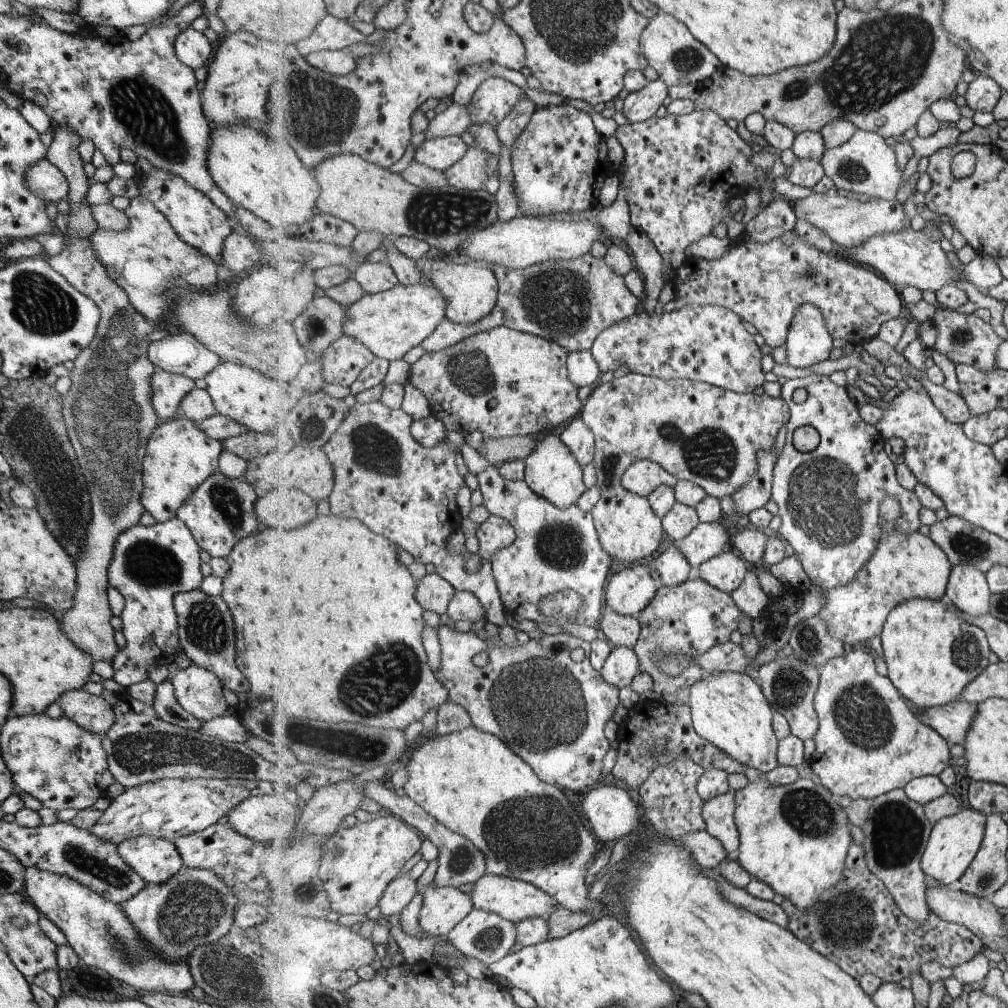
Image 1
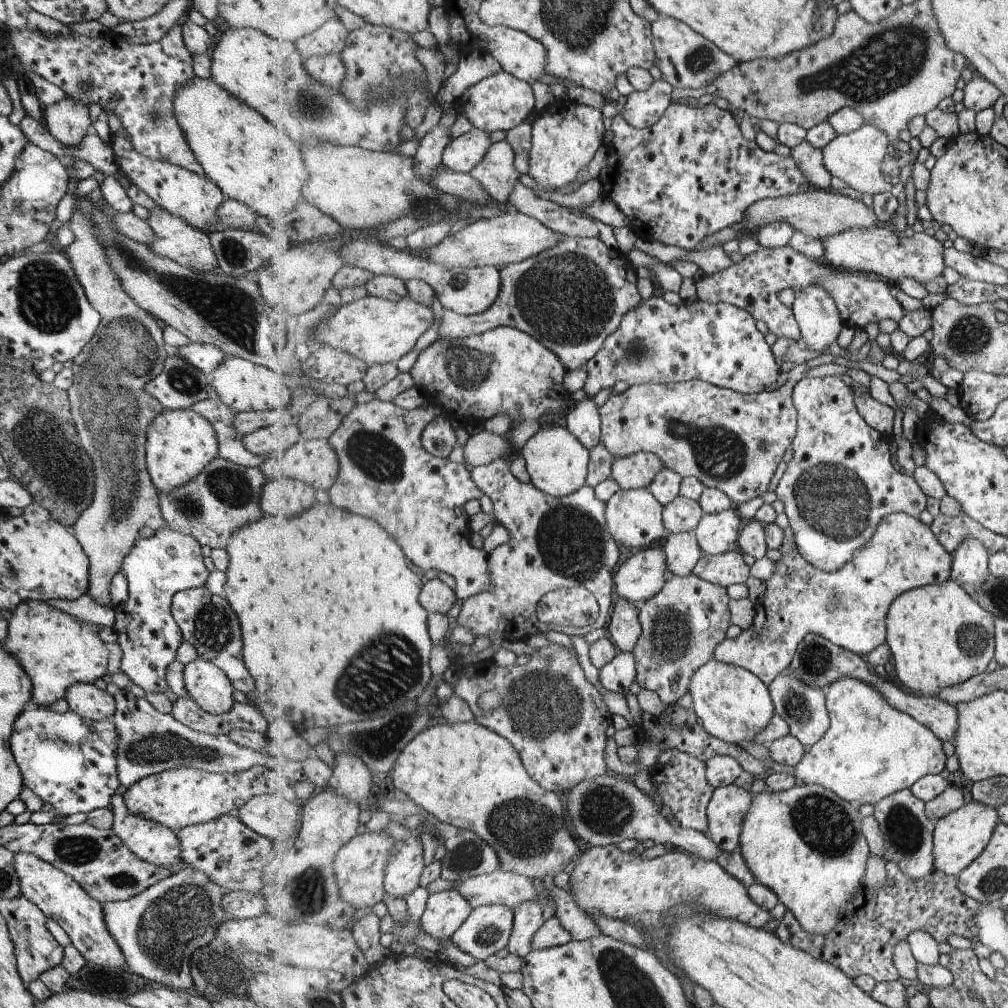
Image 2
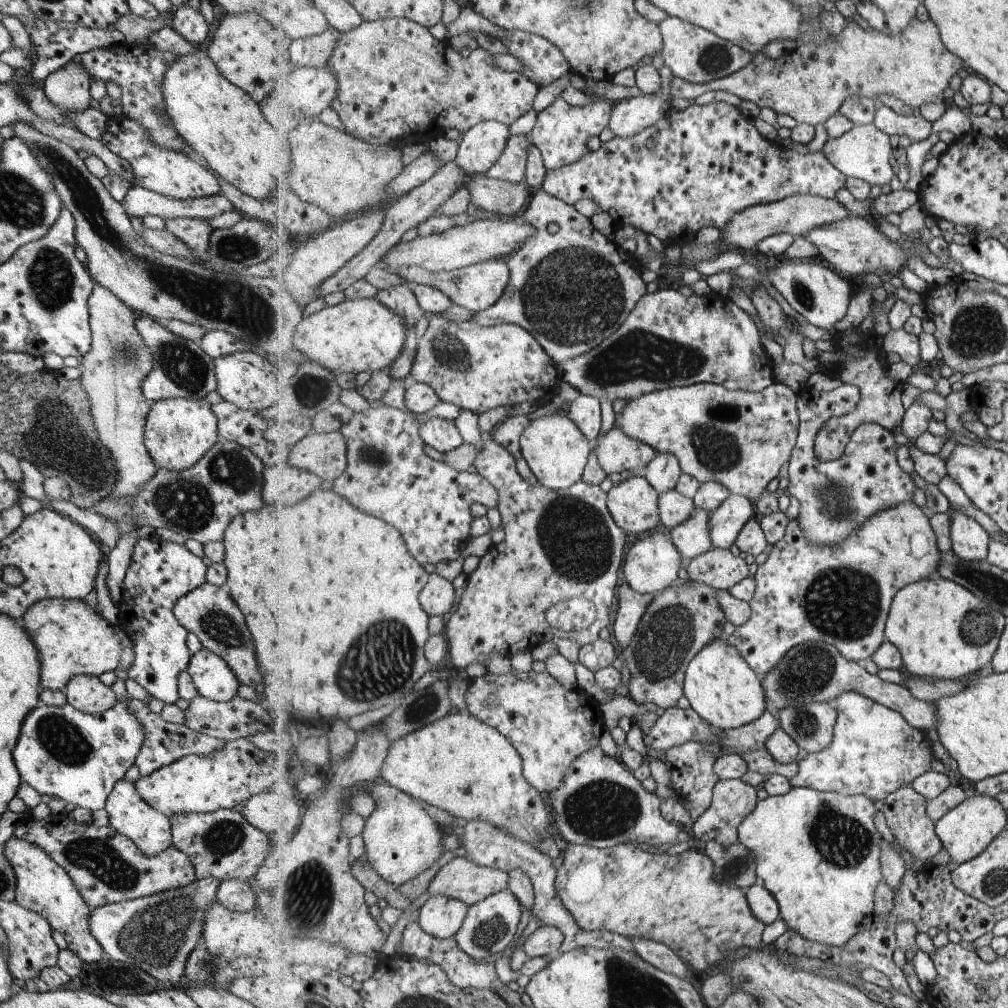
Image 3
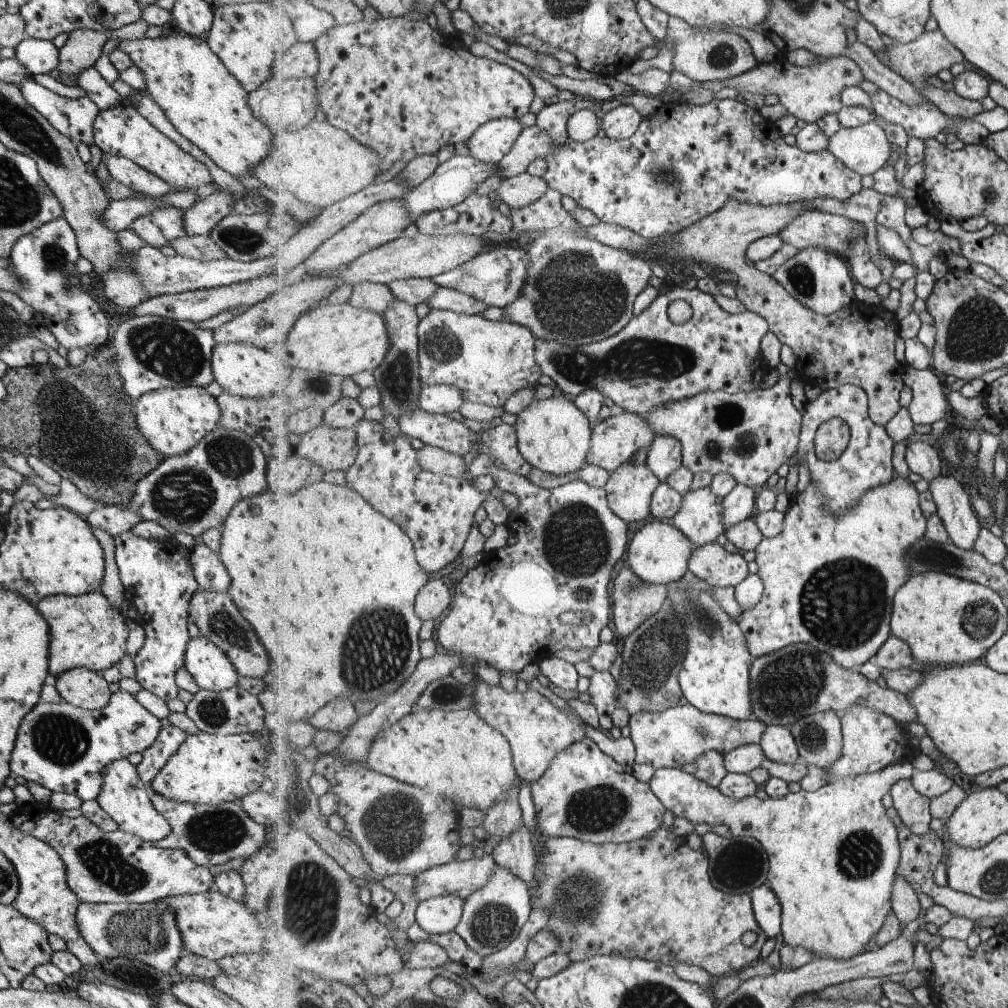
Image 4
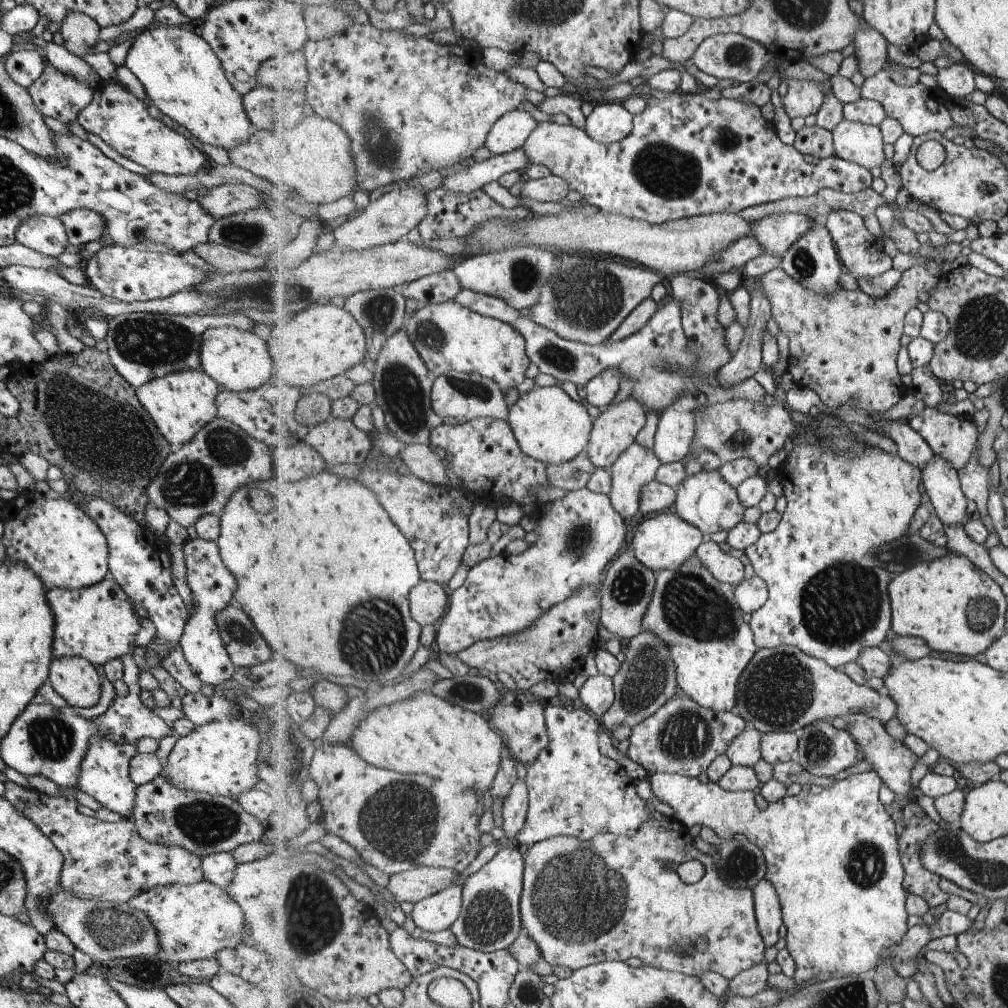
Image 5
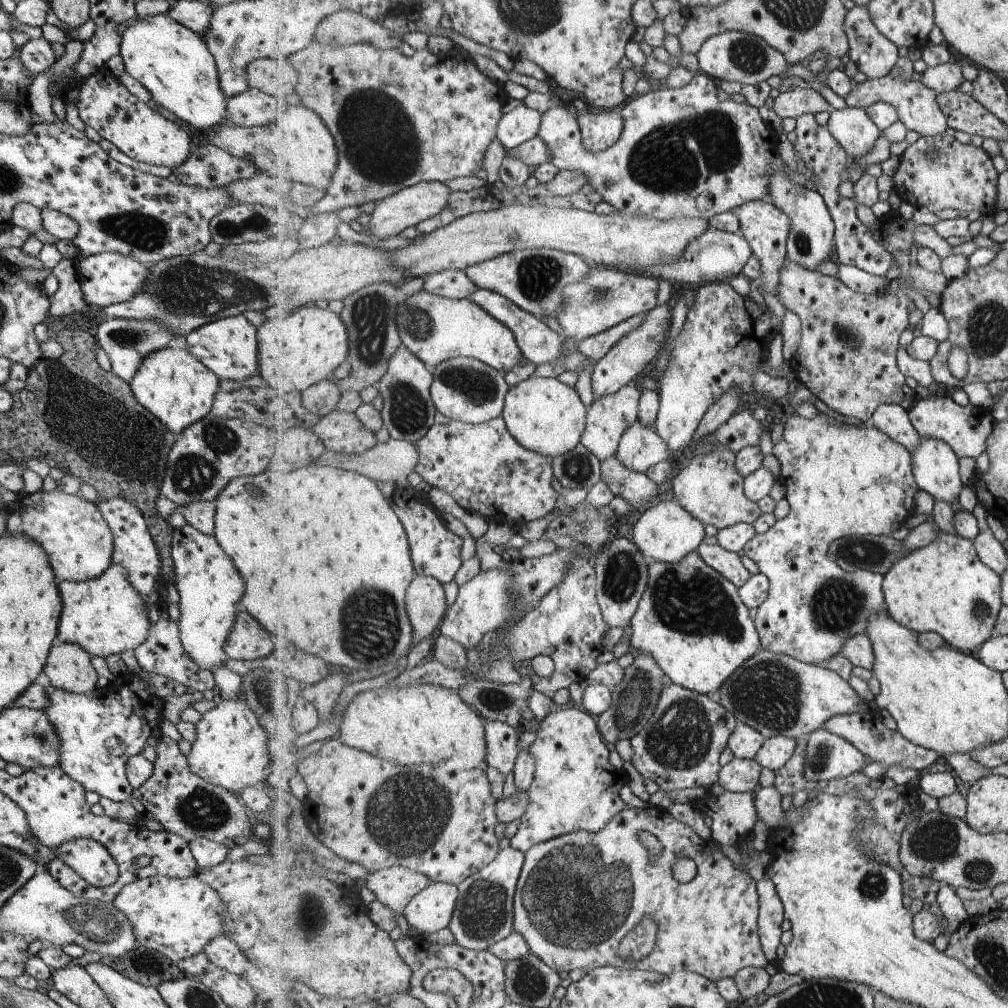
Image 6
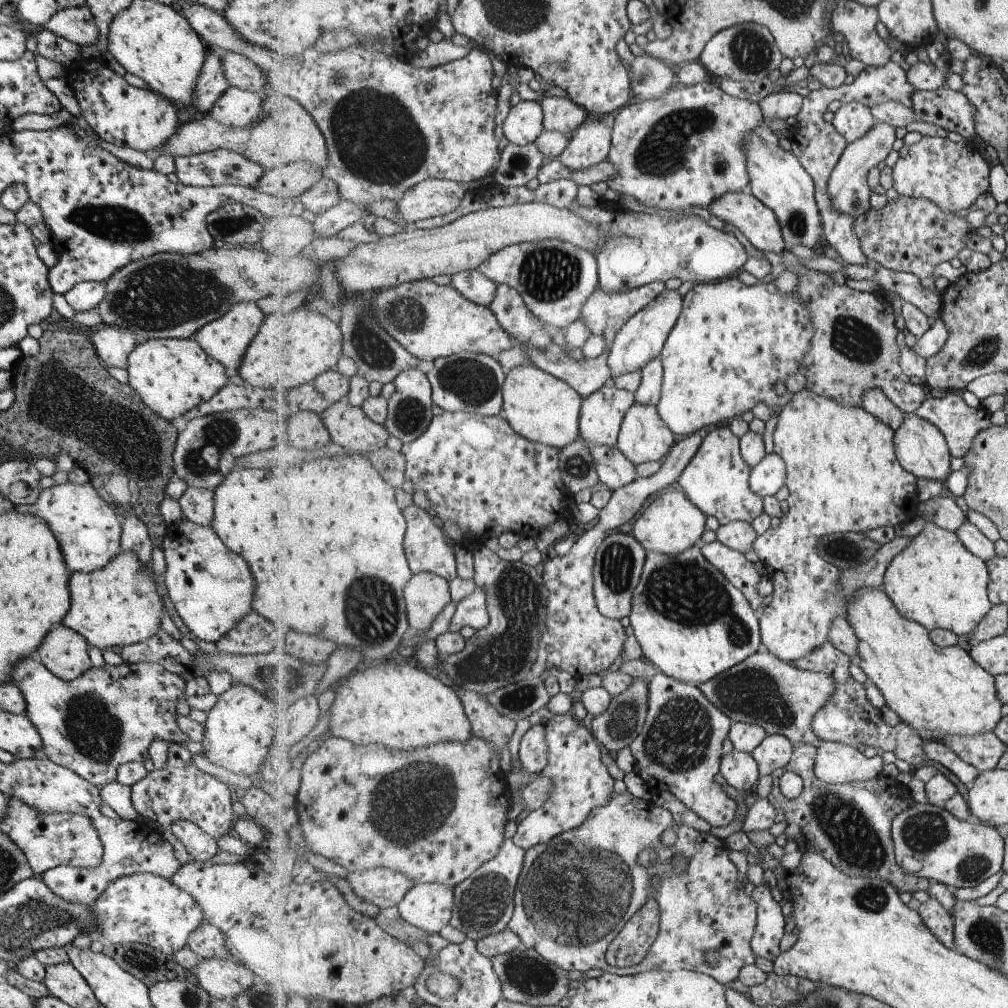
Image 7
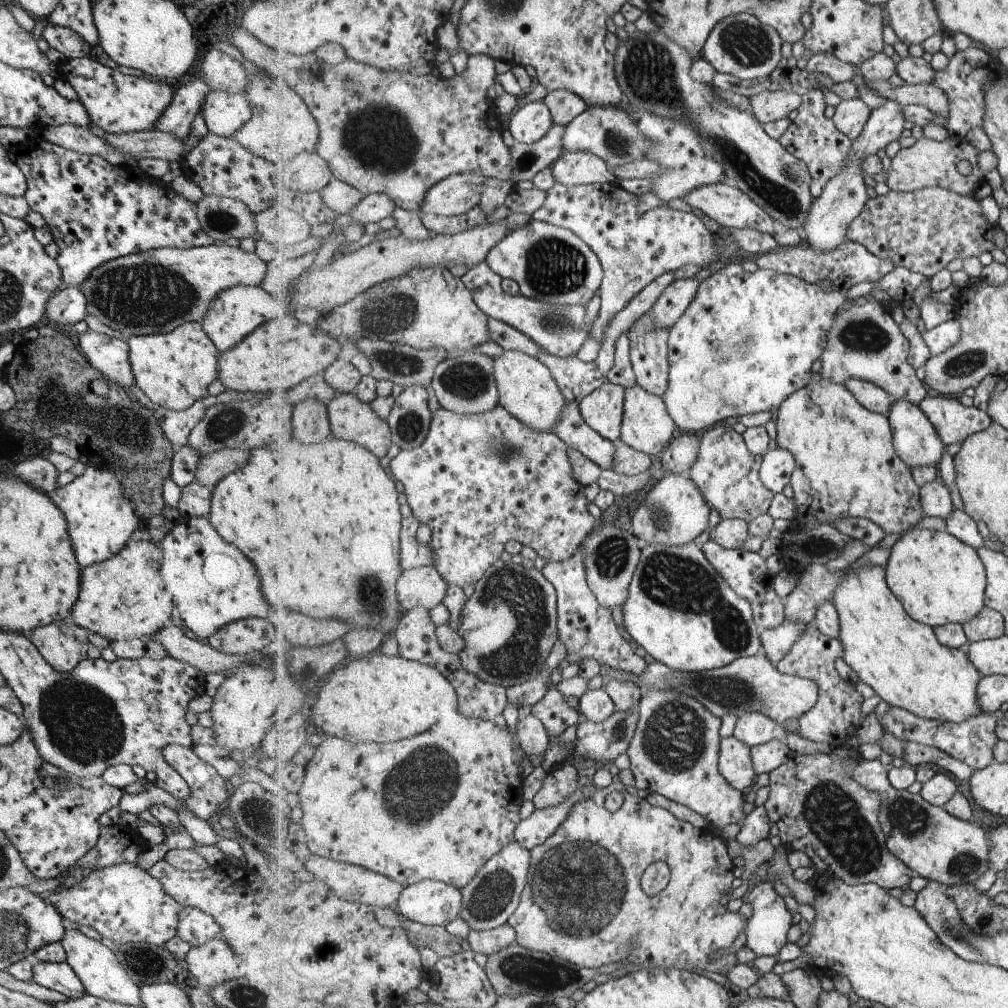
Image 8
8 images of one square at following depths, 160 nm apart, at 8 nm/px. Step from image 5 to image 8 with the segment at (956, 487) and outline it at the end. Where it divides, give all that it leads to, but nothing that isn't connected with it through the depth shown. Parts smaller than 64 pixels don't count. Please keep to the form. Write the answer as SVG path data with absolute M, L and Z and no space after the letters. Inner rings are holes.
M907 399L893 400L888 416L894 432L894 445L898 455L911 468L917 465L934 465L941 462L946 446L942 443L930 417L923 412L920 405L913 404Z

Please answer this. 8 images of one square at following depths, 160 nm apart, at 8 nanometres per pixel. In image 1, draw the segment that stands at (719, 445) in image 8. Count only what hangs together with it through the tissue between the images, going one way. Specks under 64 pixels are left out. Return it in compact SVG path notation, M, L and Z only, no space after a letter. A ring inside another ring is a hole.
M676 543L665 549L651 563L652 568L660 576L661 585L683 584L691 574L692 564Z

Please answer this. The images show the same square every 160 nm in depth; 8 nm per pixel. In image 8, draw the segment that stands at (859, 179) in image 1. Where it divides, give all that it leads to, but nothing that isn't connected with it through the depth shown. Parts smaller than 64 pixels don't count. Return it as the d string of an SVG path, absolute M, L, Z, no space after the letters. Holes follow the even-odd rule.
M860 98L847 99L841 100L835 107L832 119L835 121L837 128L854 141L862 135L871 113L872 109Z

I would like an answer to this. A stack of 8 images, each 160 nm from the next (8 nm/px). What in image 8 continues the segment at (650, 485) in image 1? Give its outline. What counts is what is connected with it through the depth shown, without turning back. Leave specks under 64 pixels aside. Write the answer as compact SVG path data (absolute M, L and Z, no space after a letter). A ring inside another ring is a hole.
M607 381L579 403L585 422L613 443L622 438L626 390L624 386Z

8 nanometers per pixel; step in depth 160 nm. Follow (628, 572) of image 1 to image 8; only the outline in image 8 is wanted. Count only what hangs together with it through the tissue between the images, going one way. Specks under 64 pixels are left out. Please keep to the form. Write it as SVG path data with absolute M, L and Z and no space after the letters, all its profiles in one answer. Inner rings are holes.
M663 472L657 484L646 493L630 520L632 532L642 543L681 546L693 542L709 526L708 500L689 474Z

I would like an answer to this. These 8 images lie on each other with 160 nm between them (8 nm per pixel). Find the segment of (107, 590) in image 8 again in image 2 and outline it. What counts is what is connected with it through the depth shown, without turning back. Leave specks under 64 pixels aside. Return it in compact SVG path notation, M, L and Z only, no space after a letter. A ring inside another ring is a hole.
M23 601L14 608L7 620L7 636L1 644L7 652L10 652L18 660L21 668L29 677L32 684L30 702L47 707L53 701L63 699L67 687L70 685L94 683L95 680L106 674L110 654L107 648L103 646L104 642L97 637L97 633L91 627L82 624L74 616L53 608L47 602Z

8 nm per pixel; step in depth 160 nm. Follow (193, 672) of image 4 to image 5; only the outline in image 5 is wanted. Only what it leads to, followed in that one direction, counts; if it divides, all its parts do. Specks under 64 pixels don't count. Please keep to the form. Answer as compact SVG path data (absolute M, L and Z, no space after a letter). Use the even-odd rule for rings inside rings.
M195 537L182 543L183 564L185 564L185 582L192 598L192 608L183 625L178 647L191 670L202 683L215 686L229 678L235 670L221 642L214 616L228 605L236 589L235 577L227 570L220 559L215 541Z

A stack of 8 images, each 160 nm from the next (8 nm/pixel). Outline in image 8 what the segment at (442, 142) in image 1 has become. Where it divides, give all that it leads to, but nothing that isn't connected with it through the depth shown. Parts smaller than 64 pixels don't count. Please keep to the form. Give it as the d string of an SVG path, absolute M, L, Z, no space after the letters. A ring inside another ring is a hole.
M544 100L533 101L512 116L508 130L516 142L530 145L547 136L554 124L550 106Z

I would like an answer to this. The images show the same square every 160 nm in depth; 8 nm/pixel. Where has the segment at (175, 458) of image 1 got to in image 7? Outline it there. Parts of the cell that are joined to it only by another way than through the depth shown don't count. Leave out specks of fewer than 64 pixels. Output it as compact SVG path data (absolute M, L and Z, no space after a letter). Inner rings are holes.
M187 337L184 339L149 339L137 343L127 355L128 385L137 392L141 402L147 404L157 416L171 421L183 416L189 409L209 400L223 385L228 382L225 367L212 359L196 342Z

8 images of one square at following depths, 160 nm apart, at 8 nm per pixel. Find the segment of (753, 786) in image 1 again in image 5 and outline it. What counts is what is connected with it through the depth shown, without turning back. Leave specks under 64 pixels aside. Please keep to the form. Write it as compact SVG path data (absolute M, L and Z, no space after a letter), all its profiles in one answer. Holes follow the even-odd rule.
M867 770L867 772L841 779L831 786L831 788L823 789L819 794L801 791L796 796L787 796L783 800L779 800L779 802L769 804L765 810L759 810L757 808L755 794L752 791L728 791L719 783L709 781L706 784L702 784L697 778L683 776L683 774L679 773L659 772L650 776L650 784L655 797L673 808L675 812L674 818L682 822L686 827L693 828L693 826L697 826L698 824L702 827L712 828L723 840L730 840L733 836L742 834L763 850L768 865L766 880L769 880L775 886L780 897L784 926L787 928L787 935L785 937L787 945L785 948L789 949L791 956L796 962L795 978L799 984L814 982L815 980L837 974L841 974L842 976L870 975L881 964L885 950L891 950L888 957L894 960L893 952L895 952L898 945L906 938L907 931L910 930L909 924L907 924L907 890L904 887L906 869L903 866L900 853L900 844L896 831L897 824L895 824L895 820L893 820L891 814L887 812L885 804L881 804L881 800L879 800L879 792L881 792L881 786L884 785L884 781L877 770Z

